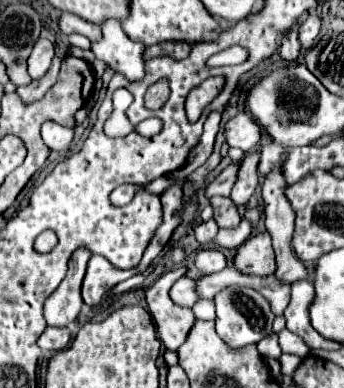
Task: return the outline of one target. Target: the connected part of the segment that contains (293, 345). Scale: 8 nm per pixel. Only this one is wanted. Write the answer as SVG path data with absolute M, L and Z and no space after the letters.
M282 329L278 335L280 335L280 347L282 347L282 351L294 353L294 355L298 355L302 359L304 359L304 353L310 353L310 349L306 347L306 343L302 343L302 339L298 339L292 331Z

